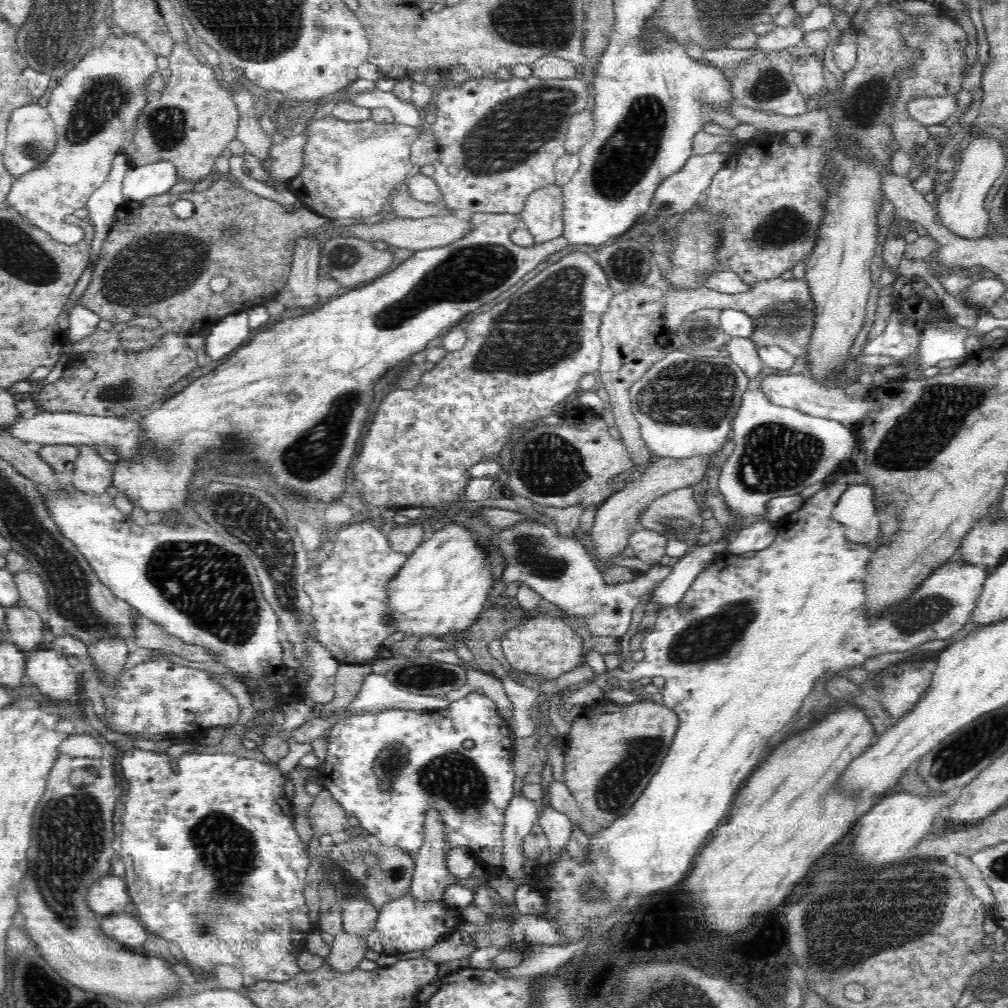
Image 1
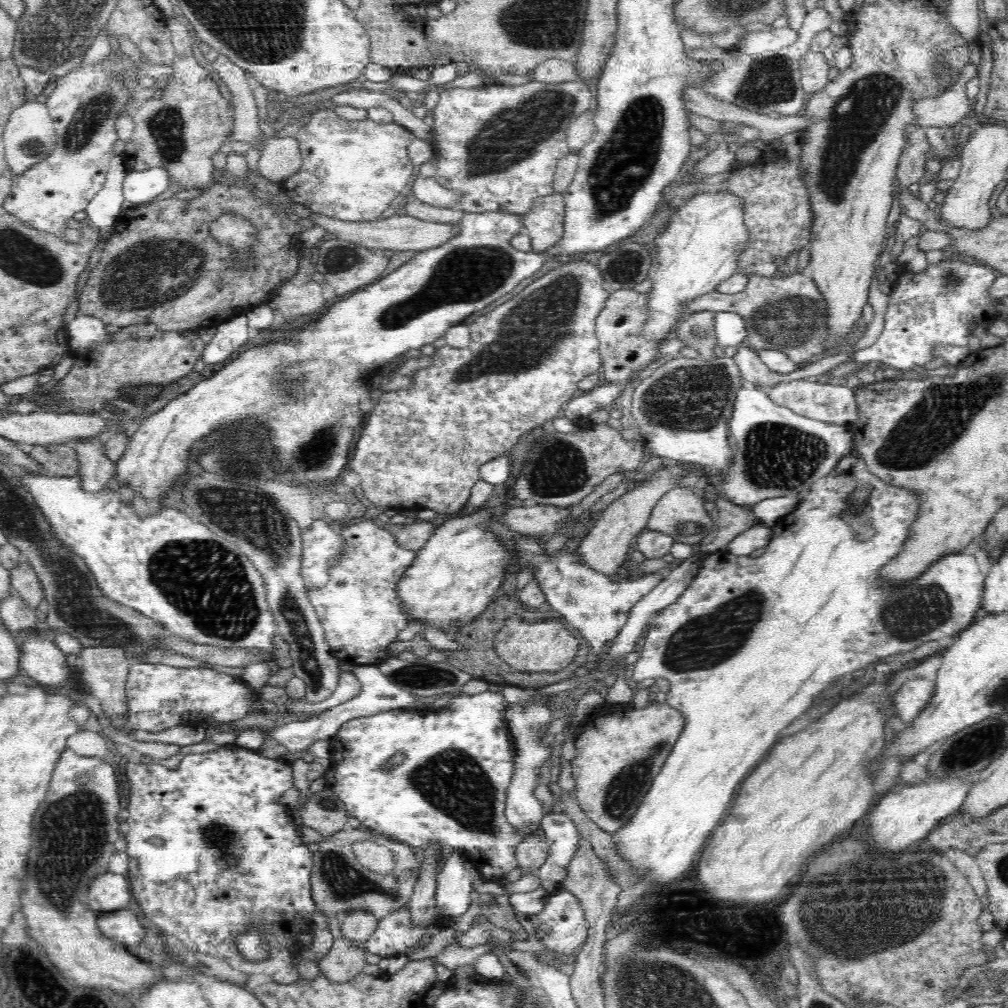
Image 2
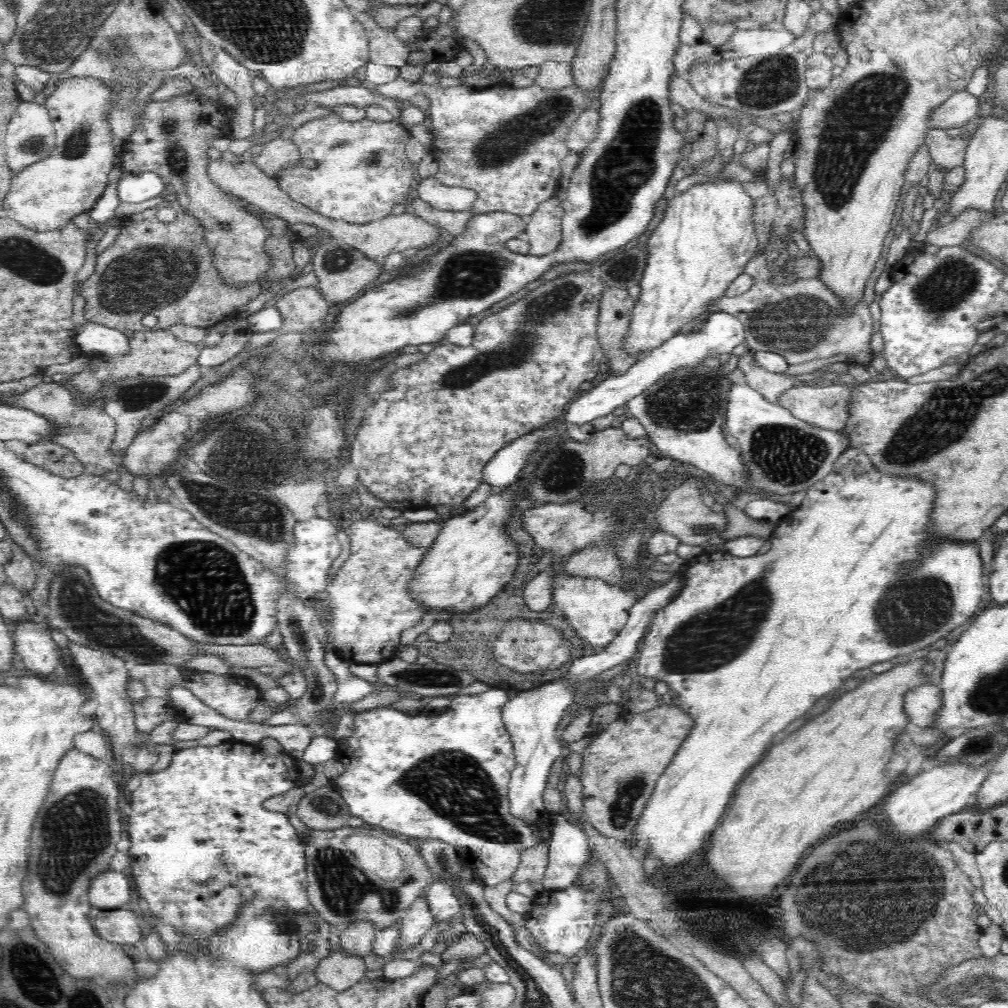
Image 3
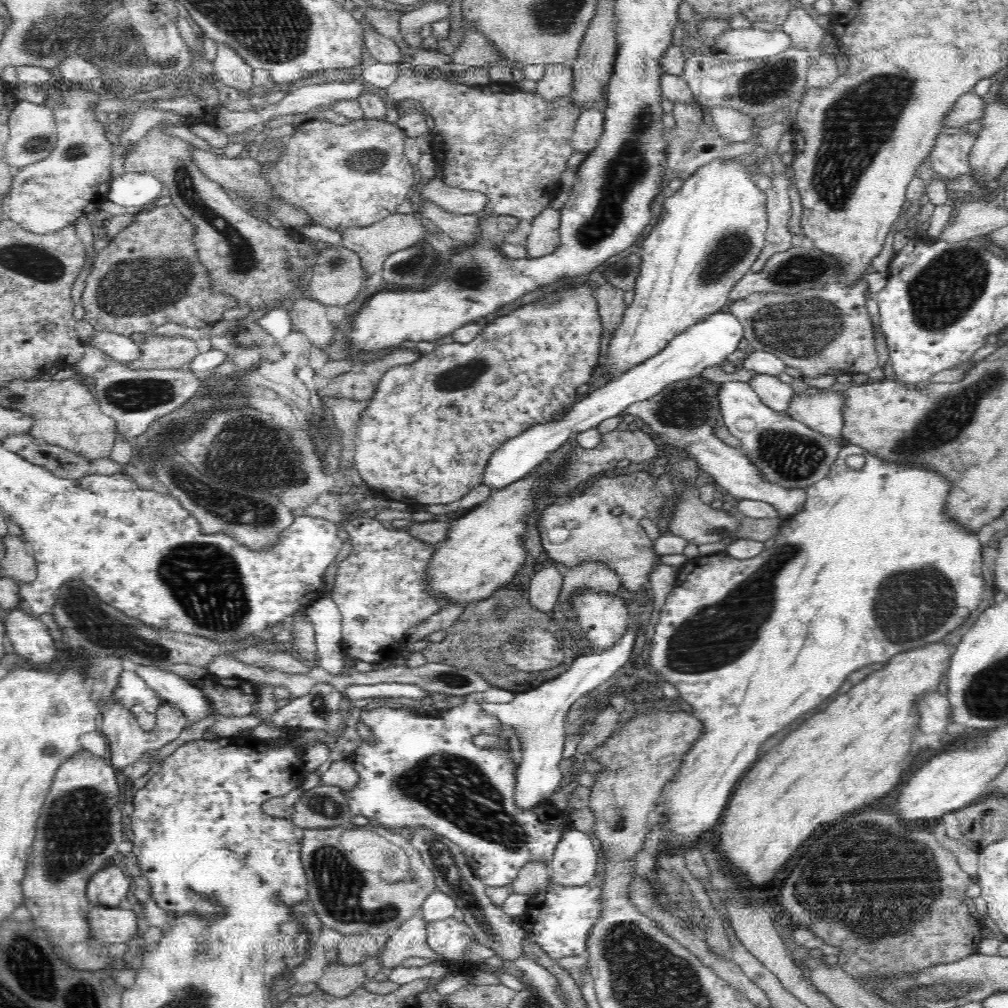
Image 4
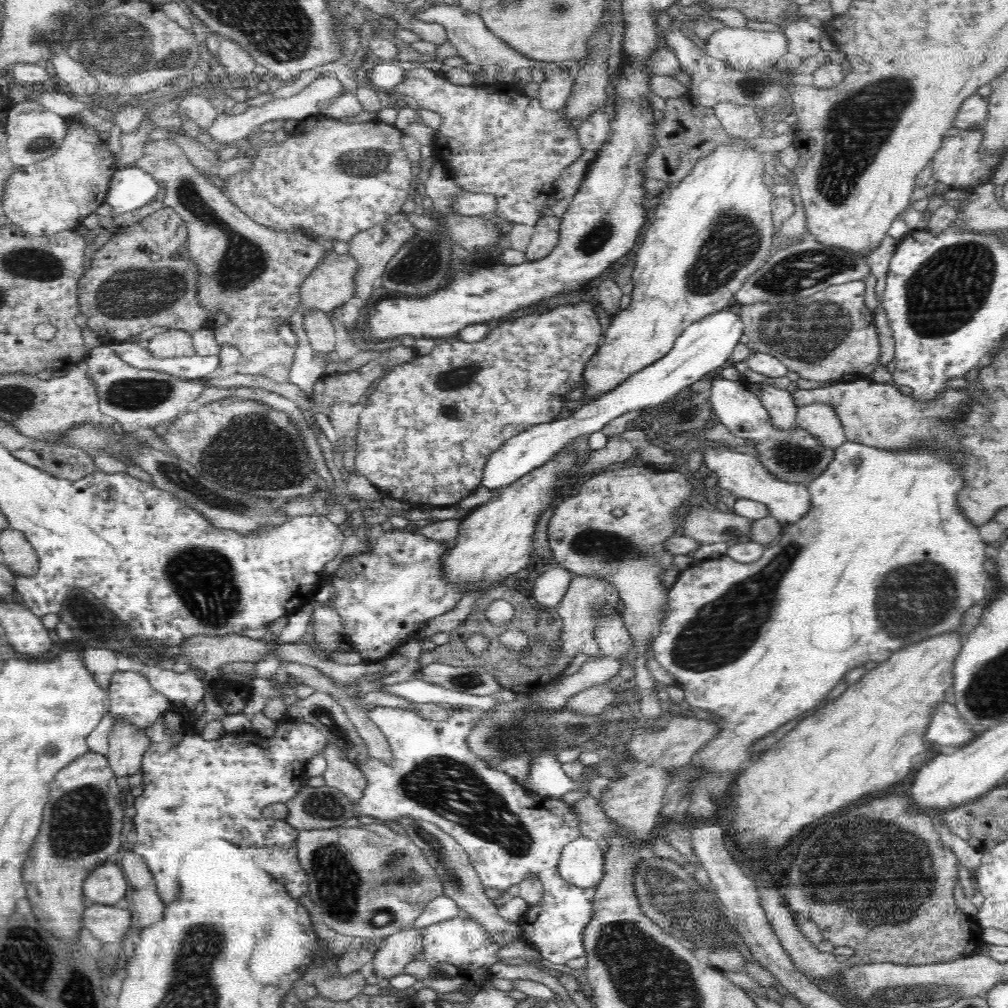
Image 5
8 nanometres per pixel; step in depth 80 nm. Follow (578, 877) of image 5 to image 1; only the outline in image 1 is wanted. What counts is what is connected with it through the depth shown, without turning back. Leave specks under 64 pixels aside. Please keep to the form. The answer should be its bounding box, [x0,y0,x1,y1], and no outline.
[538,803,572,862]

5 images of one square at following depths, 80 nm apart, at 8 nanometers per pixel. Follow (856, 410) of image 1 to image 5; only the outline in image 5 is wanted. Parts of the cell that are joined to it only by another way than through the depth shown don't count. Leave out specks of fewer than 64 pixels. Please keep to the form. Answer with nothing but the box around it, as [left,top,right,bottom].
[796,402,847,450]

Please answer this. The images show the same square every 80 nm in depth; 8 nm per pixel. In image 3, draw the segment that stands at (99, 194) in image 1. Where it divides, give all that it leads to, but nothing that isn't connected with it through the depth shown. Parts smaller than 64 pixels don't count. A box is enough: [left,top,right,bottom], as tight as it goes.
[89,159,124,226]

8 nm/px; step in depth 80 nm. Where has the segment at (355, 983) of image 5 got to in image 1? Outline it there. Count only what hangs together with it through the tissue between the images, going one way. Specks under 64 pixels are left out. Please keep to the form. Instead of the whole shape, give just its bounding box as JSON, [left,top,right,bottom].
[325,932,368,974]

